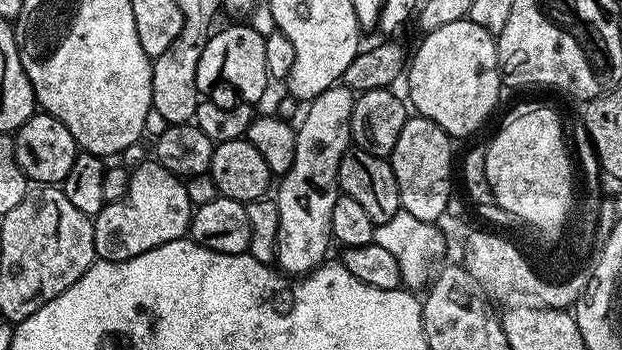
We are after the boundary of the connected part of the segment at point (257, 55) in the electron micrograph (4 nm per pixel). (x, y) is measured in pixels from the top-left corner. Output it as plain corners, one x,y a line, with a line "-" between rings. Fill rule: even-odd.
230,23
227,29
215,32
207,40
203,54
196,66
196,87
199,94
206,95
218,80
227,81
241,100
246,103
258,103
266,93
266,85
271,84
268,75
268,63
264,59
265,37
261,37
248,23

